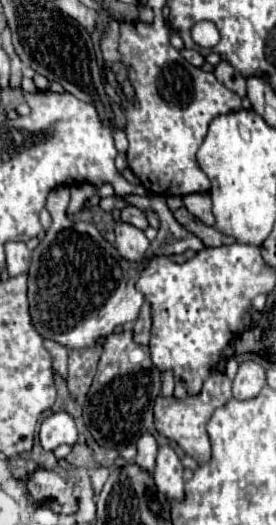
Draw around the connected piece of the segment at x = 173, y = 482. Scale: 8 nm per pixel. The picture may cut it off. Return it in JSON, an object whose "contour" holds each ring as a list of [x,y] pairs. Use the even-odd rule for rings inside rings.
{"contour":[[[161,446],[157,452],[157,466],[153,472],[157,488],[169,498],[169,500],[183,500],[183,466],[171,446]]]}

